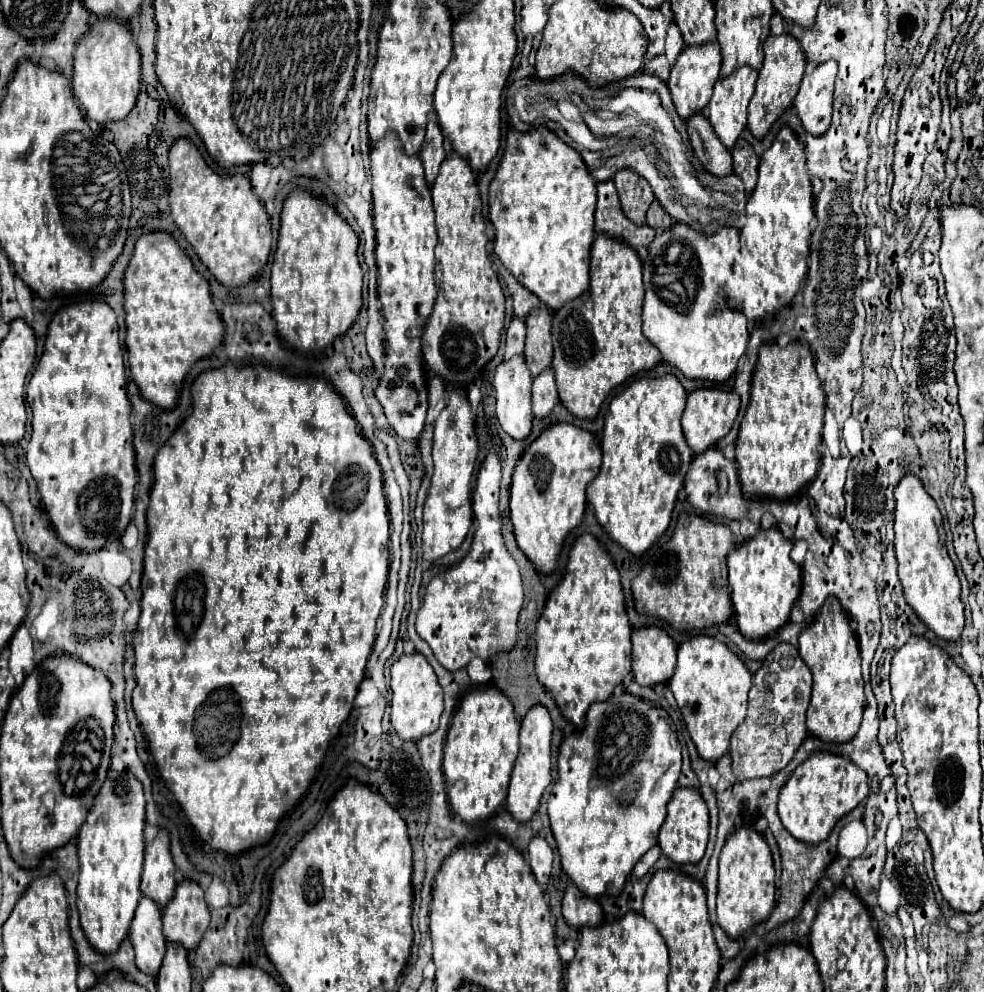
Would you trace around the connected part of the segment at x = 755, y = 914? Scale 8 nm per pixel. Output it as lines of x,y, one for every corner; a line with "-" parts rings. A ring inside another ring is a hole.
740,827
726,837
718,871
718,925
728,937
738,939
744,931
766,921
776,905
774,861
766,839
754,827

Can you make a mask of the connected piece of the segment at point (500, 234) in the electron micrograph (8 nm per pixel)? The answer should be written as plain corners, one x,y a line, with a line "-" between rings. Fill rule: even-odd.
512,131
518,149
506,149
494,179
490,181
490,221
496,229
494,253
502,265
542,303
560,309
562,303
580,297
588,289
590,245
594,241
596,183
582,157
552,131

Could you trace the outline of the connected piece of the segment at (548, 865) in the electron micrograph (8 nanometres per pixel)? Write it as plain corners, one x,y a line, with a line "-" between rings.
540,833
530,839
528,857
530,857
532,873
536,875
538,883
542,887
546,887
548,877
550,877
550,871
552,871
552,857
554,857
554,853
552,853
552,847
548,845
548,841

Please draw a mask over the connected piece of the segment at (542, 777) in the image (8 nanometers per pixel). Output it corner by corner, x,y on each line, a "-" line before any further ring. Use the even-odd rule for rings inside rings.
534,705
530,713
522,719
520,727
520,753
514,763
510,785
508,785
508,797
506,797
506,809
516,821
528,821
536,811
540,797
544,789
550,785
550,739
552,739
552,721
550,713
544,705

